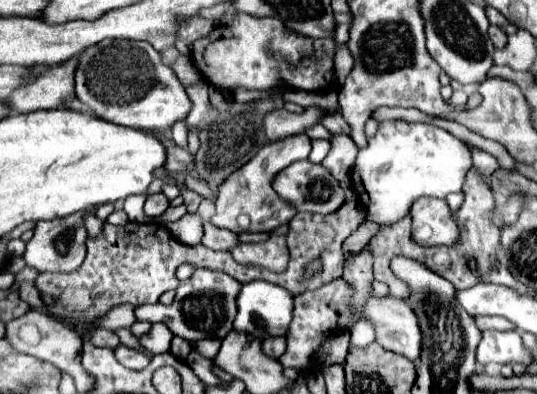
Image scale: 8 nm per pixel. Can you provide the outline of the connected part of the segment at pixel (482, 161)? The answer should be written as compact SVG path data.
M471 148L471 152L473 165L475 165L475 169L481 171L483 177L489 177L489 175L493 175L497 169L501 169L497 157L493 157L493 155L489 155L489 153L485 151L479 151L473 148Z

